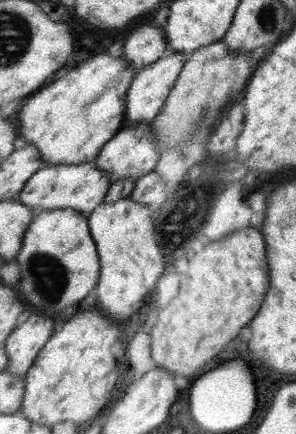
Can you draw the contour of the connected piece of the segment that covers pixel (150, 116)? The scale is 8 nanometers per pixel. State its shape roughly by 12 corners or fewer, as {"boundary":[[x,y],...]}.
{"boundary":[[169,52],[139,70],[126,125],[152,123],[188,56]]}

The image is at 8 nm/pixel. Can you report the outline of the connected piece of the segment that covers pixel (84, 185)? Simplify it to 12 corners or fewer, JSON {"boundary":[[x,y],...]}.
{"boundary":[[92,161],[46,164],[16,199],[36,213],[91,212],[110,175]]}

